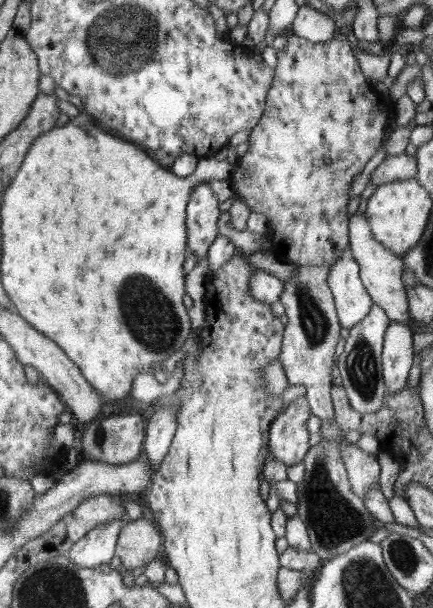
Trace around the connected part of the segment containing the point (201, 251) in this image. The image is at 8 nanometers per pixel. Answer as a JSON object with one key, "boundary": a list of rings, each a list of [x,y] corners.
{"boundary":[[[202,183],[194,187],[186,205],[186,245],[188,255],[196,255],[198,261],[202,261],[202,257],[208,255],[210,245],[218,237],[218,215],[218,201],[210,185]]]}

